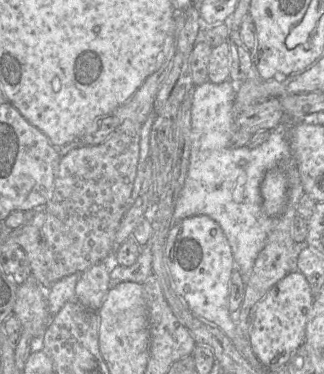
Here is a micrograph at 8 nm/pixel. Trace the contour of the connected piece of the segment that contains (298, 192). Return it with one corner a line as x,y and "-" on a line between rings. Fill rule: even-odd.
228,79
218,84
208,81
193,88
188,172
176,204
173,222
195,215
207,215
215,220
231,246
235,266
246,284
257,256
268,242
269,234
291,234
297,205
306,193
289,144
288,127
296,122
291,117
286,117
286,121
275,127
268,139
257,147
229,147
230,138
238,129
233,113
237,84
-
275,167
286,172
289,187
284,211
279,216
269,217
263,208
260,187
267,171

